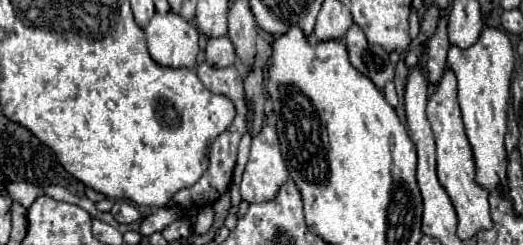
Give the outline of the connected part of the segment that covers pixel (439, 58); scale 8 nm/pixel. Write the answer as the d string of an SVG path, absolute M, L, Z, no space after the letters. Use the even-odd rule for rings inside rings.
M440 18L436 34L428 42L428 72L430 72L430 80L434 84L438 84L442 78L448 48L450 48L450 42L448 42L448 34L446 34L446 18Z

